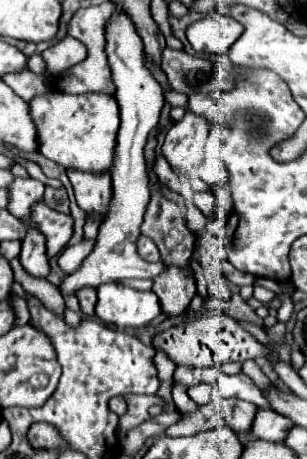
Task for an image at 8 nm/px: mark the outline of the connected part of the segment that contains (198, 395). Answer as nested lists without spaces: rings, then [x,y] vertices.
[[[188,387],[190,399],[196,401],[198,405],[210,403],[210,391],[212,391],[212,387]]]

